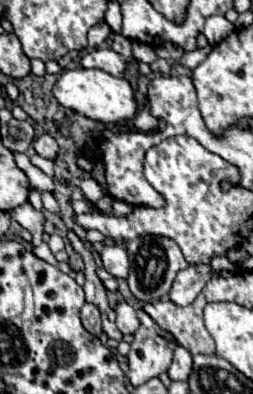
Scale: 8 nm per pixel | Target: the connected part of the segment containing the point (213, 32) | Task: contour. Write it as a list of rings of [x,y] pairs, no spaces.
[[[210,16],[206,20],[206,28],[204,28],[204,36],[208,38],[210,46],[216,46],[218,42],[222,42],[224,38],[228,38],[234,32],[234,24],[228,22],[224,16]]]

